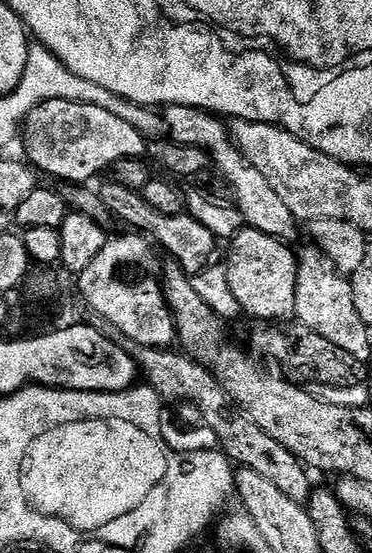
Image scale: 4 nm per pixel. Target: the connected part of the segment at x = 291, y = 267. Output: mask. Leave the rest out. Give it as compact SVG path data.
M241 227L228 242L229 261L227 261L227 280L231 292L238 300L242 314L247 318L254 317L257 323L281 323L288 317L292 318L297 312L295 307L295 287L297 286L297 262L296 252L289 250L290 246L278 237L263 235L263 231L255 231L248 227Z

